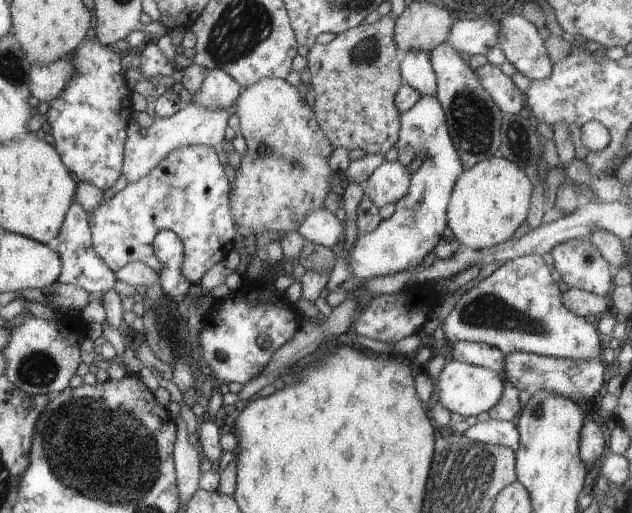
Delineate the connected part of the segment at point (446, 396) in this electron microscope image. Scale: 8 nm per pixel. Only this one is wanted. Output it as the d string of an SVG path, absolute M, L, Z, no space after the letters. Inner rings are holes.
M456 360L448 361L436 379L438 397L442 407L458 415L478 415L488 411L499 399L503 390L503 381L498 372L482 366L467 364Z

